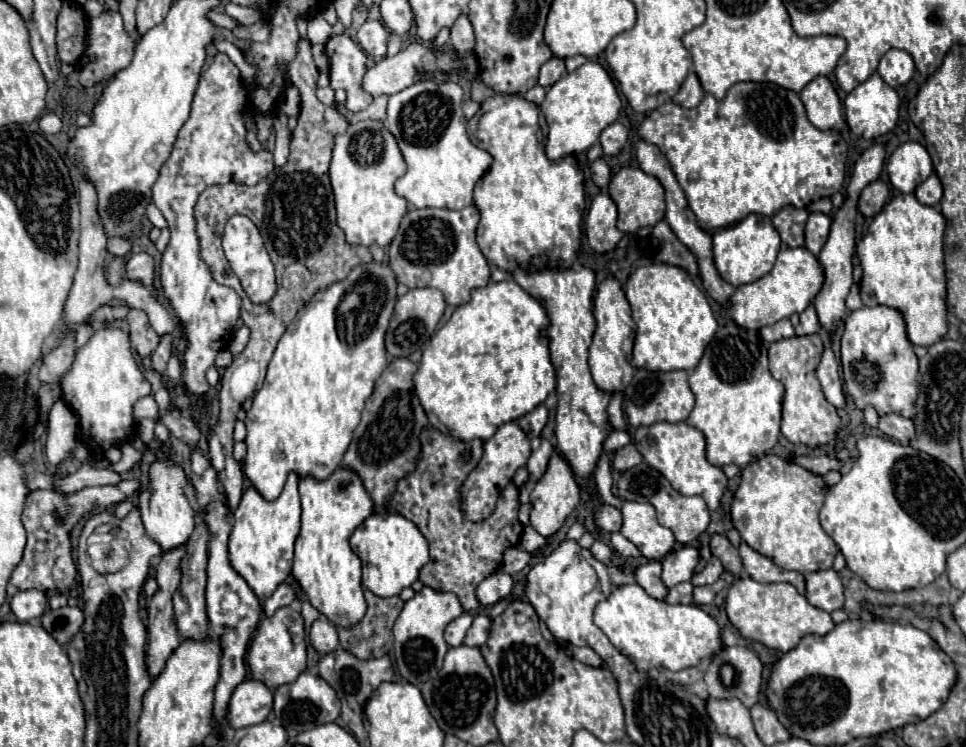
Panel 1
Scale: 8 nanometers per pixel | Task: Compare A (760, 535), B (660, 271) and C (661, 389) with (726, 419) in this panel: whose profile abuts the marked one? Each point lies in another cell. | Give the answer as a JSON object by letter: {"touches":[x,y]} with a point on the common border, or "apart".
{"A":{"touches":[757,458]},"B":{"touches":[704,350]},"C":{"touches":[692,393]}}

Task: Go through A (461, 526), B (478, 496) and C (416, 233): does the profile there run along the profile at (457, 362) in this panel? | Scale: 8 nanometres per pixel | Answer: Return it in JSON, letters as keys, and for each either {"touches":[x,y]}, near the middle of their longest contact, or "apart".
{"A":{"touches":[452,436]},"B":{"touches":[498,428]},"C":{"touches":[470,294]}}

